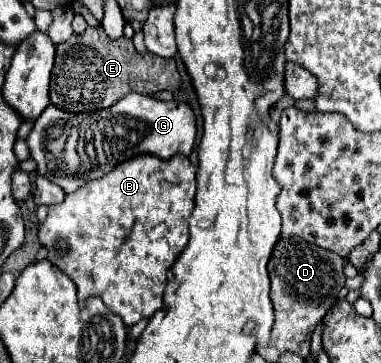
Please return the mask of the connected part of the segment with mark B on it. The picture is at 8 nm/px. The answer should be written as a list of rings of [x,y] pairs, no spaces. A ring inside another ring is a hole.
[[[137,155],[117,165],[101,179],[89,181],[67,195],[61,205],[49,207],[49,215],[39,227],[39,241],[49,251],[47,261],[73,279],[81,307],[85,307],[89,297],[101,297],[105,307],[119,315],[127,327],[149,319],[163,305],[167,271],[189,243],[187,219],[195,205],[195,189],[197,165],[185,155],[175,155],[169,161],[161,161],[153,155]]]

